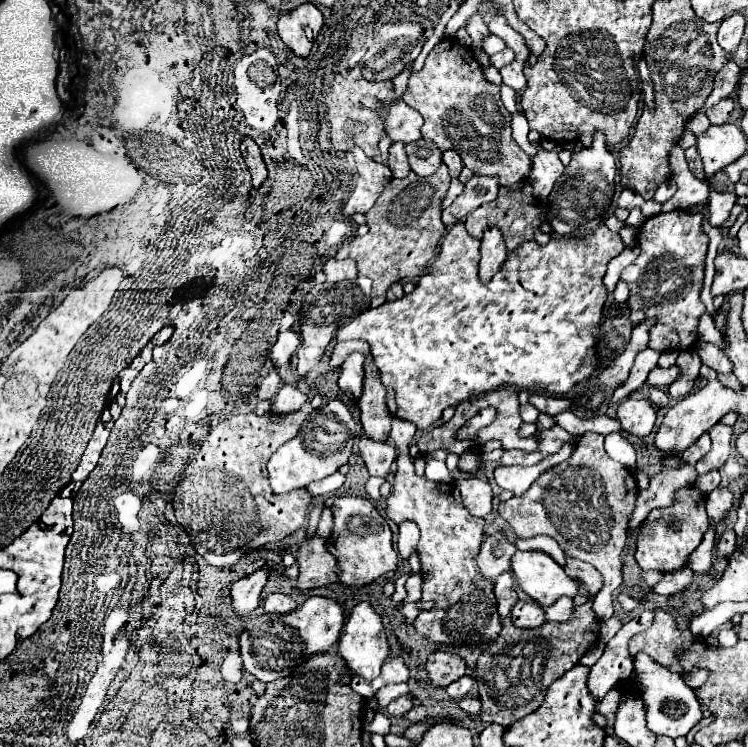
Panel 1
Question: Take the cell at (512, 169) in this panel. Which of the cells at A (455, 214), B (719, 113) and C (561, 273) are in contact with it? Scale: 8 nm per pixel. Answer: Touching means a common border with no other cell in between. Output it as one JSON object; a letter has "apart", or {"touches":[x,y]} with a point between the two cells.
{"A":{"touches":[485,175]},"B":"apart","C":"apart"}

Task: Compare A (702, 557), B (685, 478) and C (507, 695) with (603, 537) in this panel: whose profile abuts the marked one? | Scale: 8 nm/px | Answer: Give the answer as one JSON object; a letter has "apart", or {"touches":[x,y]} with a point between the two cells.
{"A":"apart","B":{"touches":[633,510]},"C":{"touches":[601,585]}}

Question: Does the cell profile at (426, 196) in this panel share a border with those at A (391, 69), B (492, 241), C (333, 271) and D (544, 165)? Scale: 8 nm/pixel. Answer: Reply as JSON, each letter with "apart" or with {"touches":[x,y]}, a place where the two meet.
{"A":"apart","B":"apart","C":{"touches":[352,259]},"D":"apart"}

